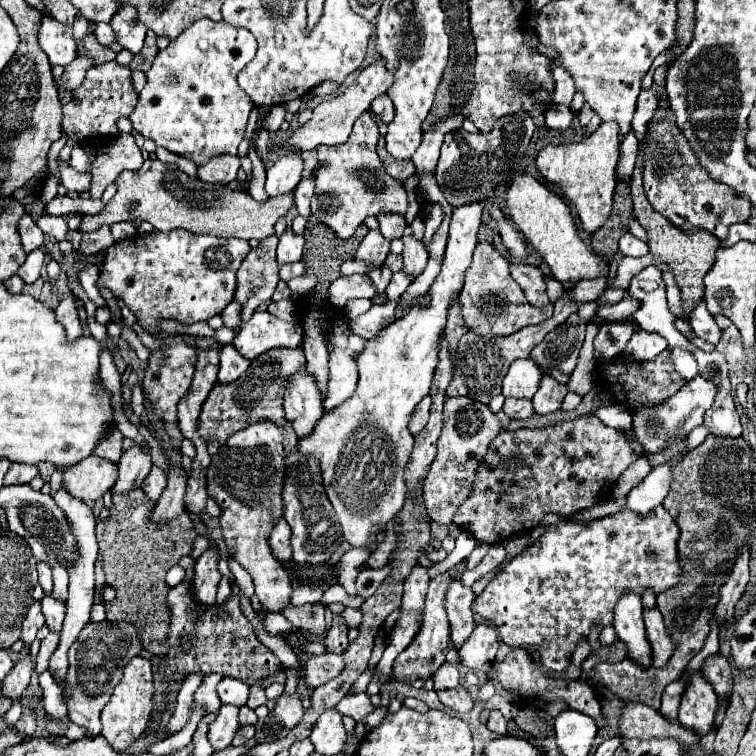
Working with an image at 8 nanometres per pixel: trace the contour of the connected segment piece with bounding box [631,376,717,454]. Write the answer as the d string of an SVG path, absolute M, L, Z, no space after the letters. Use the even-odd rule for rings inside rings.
M695 376L677 394L669 396L665 402L657 404L657 406L643 406L639 412L631 412L635 440L643 446L643 452L653 454L657 450L663 450L665 446L671 446L679 438L687 436L695 426L703 424L703 414L713 404L715 392L717 392L717 388L713 382L705 380L703 376Z

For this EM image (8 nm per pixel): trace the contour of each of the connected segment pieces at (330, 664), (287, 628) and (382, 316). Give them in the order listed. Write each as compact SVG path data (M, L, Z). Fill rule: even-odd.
M323 654L323 656L311 656L305 662L303 668L303 680L307 684L307 688L317 688L325 682L329 682L331 678L335 678L341 670L343 670L343 658L339 654Z
M267 614L265 630L271 636L287 636L293 632L293 624L283 614Z
M387 302L383 306L371 306L365 314L357 316L351 322L351 332L359 334L365 340L375 338L385 326L389 326L395 320L395 304Z

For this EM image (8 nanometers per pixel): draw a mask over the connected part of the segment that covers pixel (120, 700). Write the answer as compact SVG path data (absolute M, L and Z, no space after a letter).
M135 656L125 666L125 674L117 688L111 694L111 700L101 712L101 736L115 748L115 750L127 750L133 740L147 728L149 712L153 706L153 666L147 658Z

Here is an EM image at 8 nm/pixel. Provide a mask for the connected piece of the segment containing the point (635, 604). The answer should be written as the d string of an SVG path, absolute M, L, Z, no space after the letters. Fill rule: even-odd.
M633 590L621 594L617 606L615 606L615 632L617 636L627 644L629 652L627 656L639 662L641 666L649 666L651 662L651 646L645 638L645 626L643 626L643 606L641 596Z

